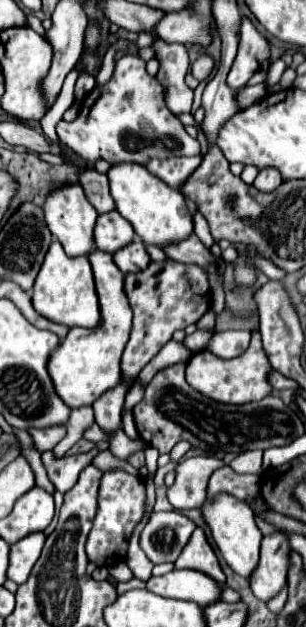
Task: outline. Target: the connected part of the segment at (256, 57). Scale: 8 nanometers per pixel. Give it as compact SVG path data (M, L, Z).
M249 18L241 20L241 40L239 52L227 76L231 90L237 90L249 82L249 78L271 58L271 44L267 38L253 26Z

